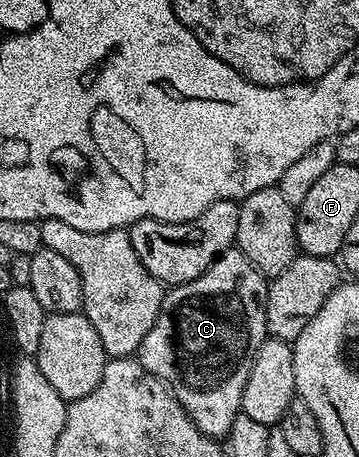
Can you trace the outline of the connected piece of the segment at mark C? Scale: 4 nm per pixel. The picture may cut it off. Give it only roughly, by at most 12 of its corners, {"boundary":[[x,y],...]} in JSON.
{"boundary":[[238,248],[169,288],[138,360],[227,438],[269,336]]}

